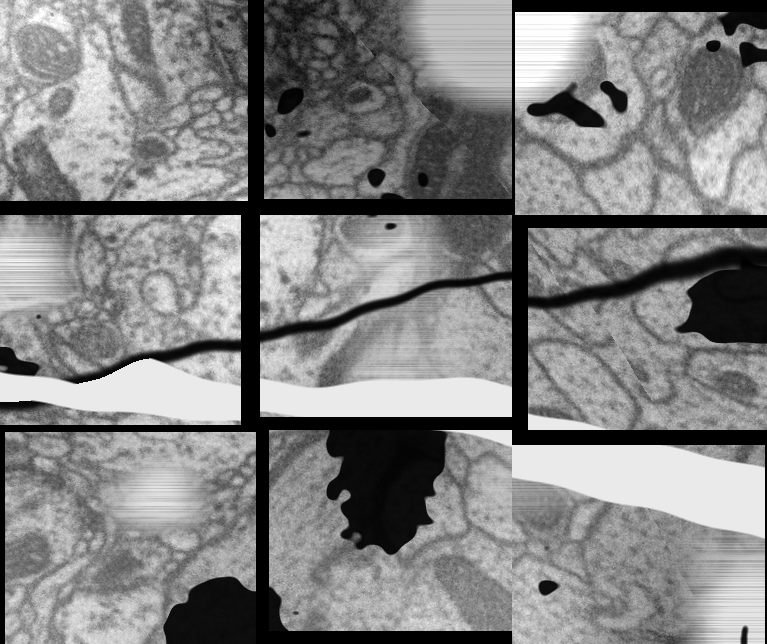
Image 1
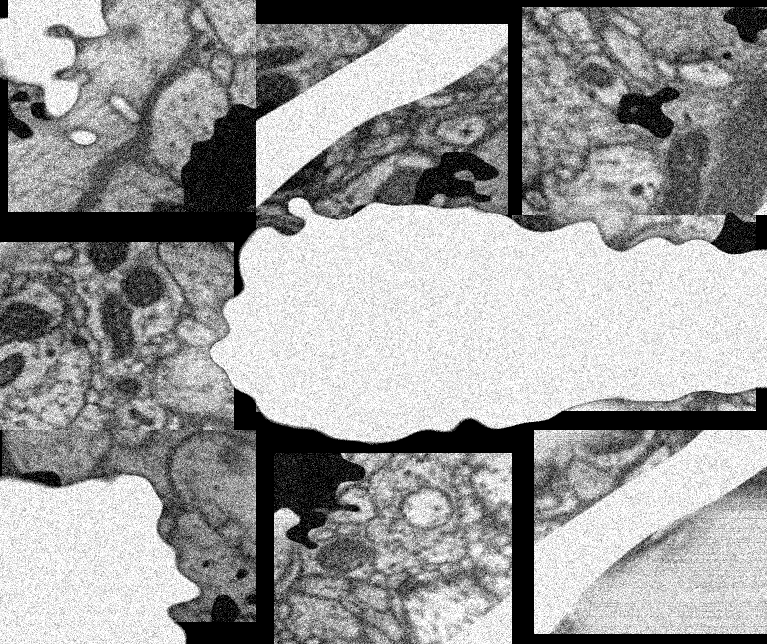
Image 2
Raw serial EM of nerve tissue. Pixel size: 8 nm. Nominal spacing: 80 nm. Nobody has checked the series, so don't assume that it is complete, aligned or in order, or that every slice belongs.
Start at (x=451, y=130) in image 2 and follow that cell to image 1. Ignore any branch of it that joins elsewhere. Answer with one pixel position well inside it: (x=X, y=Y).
(x=179, y=539)

